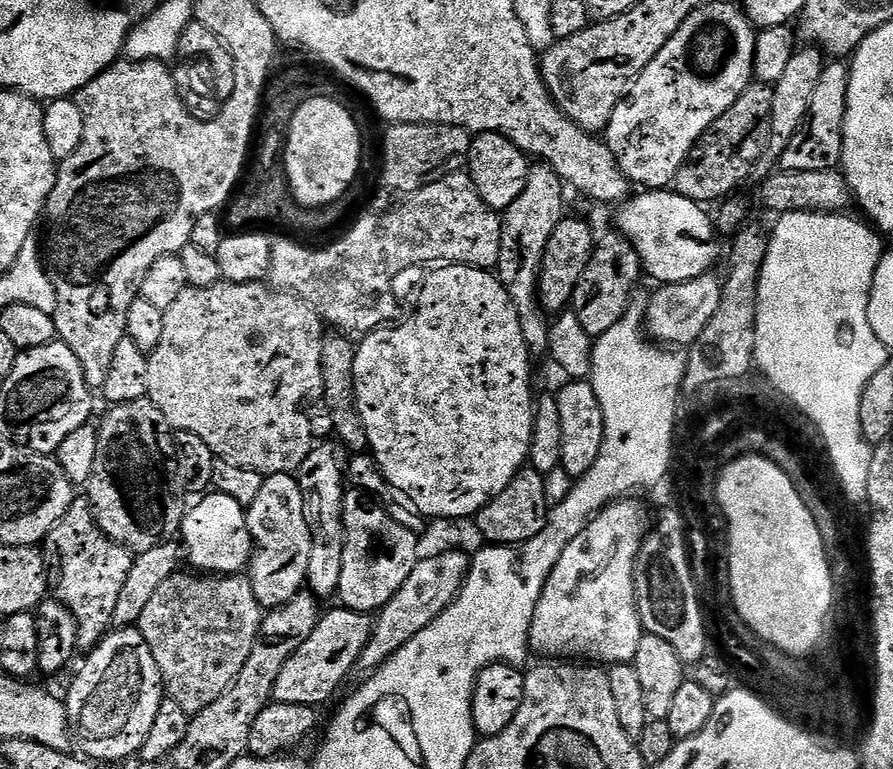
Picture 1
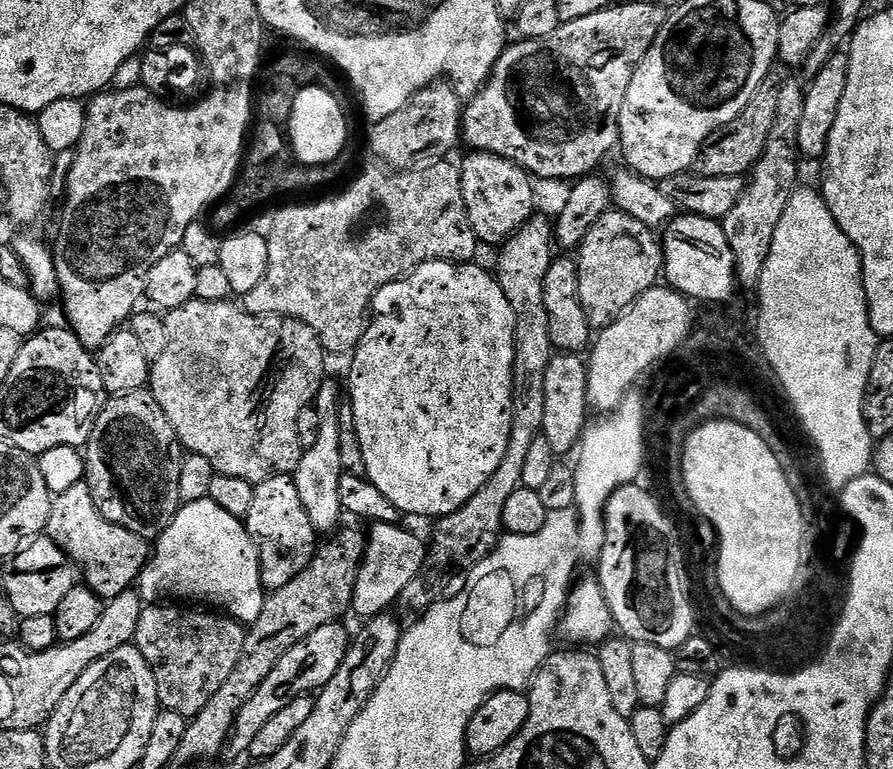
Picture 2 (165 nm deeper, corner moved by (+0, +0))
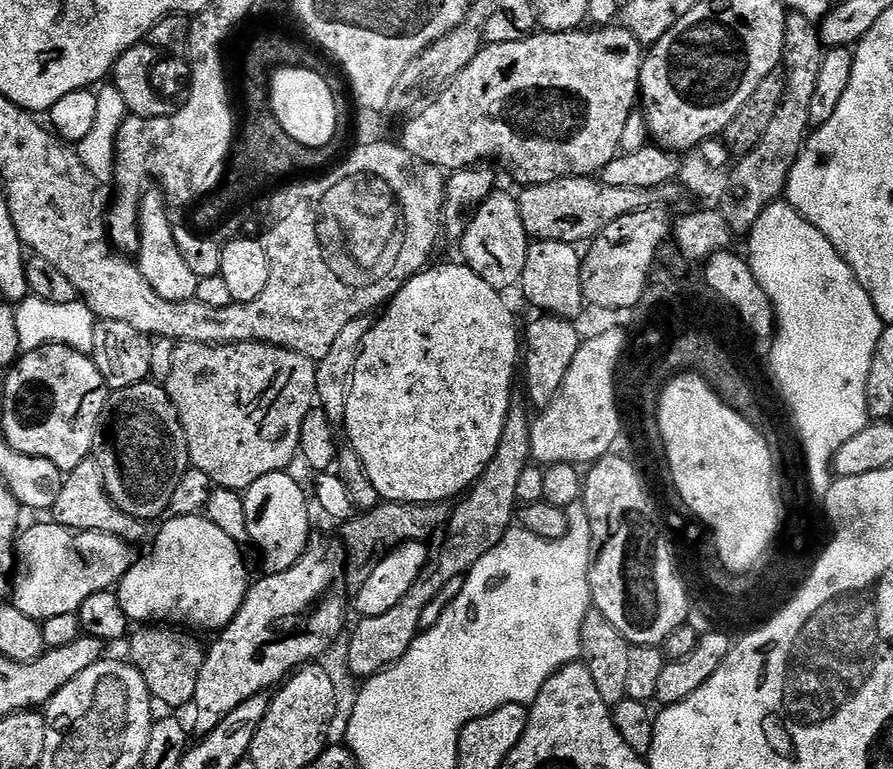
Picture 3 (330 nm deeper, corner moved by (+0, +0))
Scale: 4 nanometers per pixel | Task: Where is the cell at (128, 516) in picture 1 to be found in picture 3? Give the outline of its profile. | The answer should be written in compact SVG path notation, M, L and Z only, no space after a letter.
M145 382L115 389L109 395L108 404L100 416L100 425L96 427L94 459L102 470L110 498L123 512L145 522L159 521L168 512L170 498L174 498L174 490L190 466L186 434L172 399L168 396L167 387L156 382Z

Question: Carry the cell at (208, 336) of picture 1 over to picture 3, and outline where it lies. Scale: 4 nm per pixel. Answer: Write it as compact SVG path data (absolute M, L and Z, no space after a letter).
M189 340L177 343L174 350L174 366L170 366L170 378L166 382L166 387L178 418L182 422L182 430L186 434L191 467L202 470L202 474L207 474L215 487L229 488L241 494L247 492L250 486L254 486L258 478L266 478L266 474L291 469L292 459L295 461L300 451L302 418L306 418L306 414L317 403L316 365L317 361L310 359L306 354L298 354L289 348L279 348L273 344L259 344L256 340L248 344L199 344Z

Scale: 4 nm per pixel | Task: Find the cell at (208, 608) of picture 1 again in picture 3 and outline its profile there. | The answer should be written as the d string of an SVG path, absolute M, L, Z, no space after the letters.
M140 626L127 641L128 652L132 655L130 662L142 674L153 701L160 703L161 700L168 710L180 710L176 708L184 708L187 704L189 707L196 699L198 674L202 674L206 648L191 635L195 636L176 626Z

